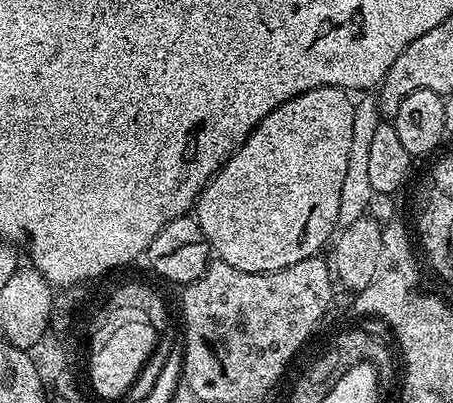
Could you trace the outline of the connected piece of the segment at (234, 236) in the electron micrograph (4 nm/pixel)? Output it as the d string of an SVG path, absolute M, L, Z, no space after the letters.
M314 88L302 92L297 98L277 106L267 115L259 125L249 134L249 138L233 155L228 156L223 167L211 177L193 209L193 215L199 221L203 238L211 246L211 251L222 263L237 266L237 270L246 272L276 272L282 268L293 266L302 260L322 253L328 247L329 241L336 235L338 225L338 211L340 209L341 186L344 185L345 170L348 169L349 150L352 149L353 120L355 104L347 96L348 93L341 88Z

